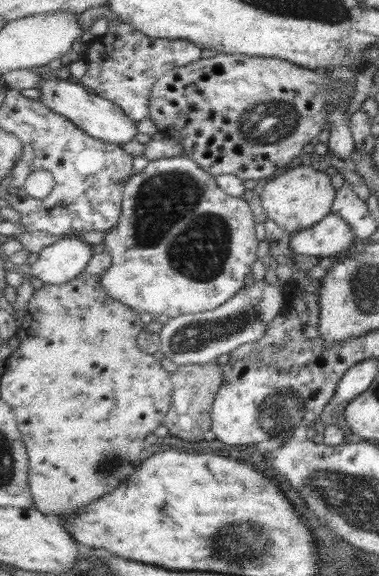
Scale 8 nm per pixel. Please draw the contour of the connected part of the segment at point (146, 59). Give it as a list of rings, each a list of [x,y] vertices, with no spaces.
[[[122,21],[108,26],[104,35],[93,38],[85,55],[87,70],[81,78],[89,90],[119,104],[134,120],[150,114],[150,95],[154,84],[167,72],[192,64],[202,58],[202,47],[186,39],[164,39],[148,36],[134,25]]]

